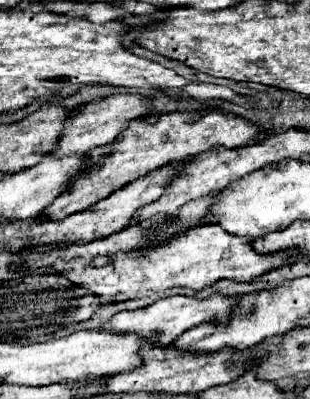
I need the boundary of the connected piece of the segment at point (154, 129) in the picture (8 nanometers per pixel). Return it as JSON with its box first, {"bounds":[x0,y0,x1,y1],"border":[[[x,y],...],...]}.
{"bounds":[38,109,260,219],"border":[[[216,109],[204,112],[202,117],[200,114],[197,117],[197,113],[172,112],[156,115],[154,121],[148,121],[148,119],[144,121],[144,117],[134,119],[120,139],[92,151],[94,163],[100,163],[102,169],[98,173],[88,173],[84,177],[78,177],[70,185],[70,189],[62,193],[52,205],[48,205],[38,217],[40,219],[64,219],[66,215],[88,209],[96,201],[108,197],[112,191],[124,187],[126,183],[144,177],[152,169],[158,169],[168,163],[178,163],[192,155],[204,153],[216,145],[222,145],[228,149],[242,147],[254,141],[258,135],[260,131],[256,131],[256,123],[248,123],[246,119],[234,113],[224,113]]]}

